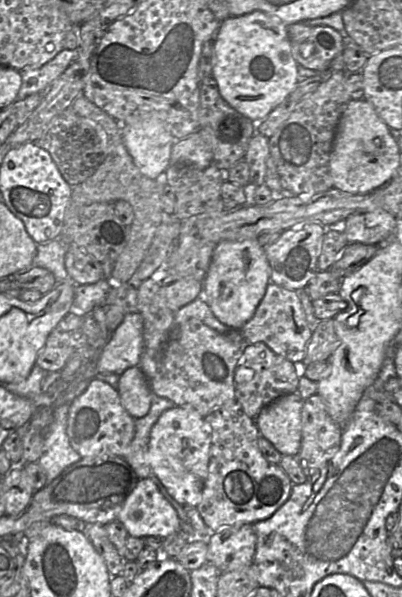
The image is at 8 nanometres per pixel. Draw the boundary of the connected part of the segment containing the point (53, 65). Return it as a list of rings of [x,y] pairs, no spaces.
[[[63,49],[46,64],[36,67],[25,67],[19,70],[22,84],[16,100],[22,100],[34,93],[41,93],[49,87],[69,65],[77,59],[77,50]]]

